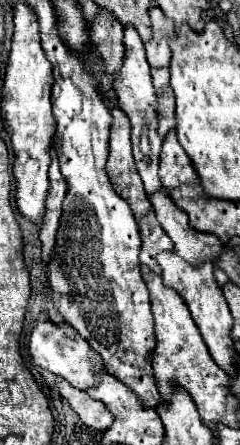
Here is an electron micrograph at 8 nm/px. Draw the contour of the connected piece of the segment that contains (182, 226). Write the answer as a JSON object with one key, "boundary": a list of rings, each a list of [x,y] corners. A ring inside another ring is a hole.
{"boundary":[[[164,186],[160,190],[156,190],[154,194],[150,194],[148,198],[156,210],[160,226],[172,238],[174,252],[178,256],[182,256],[190,264],[198,264],[204,258],[214,260],[220,254],[222,242],[214,234],[204,234],[204,232],[192,230],[188,224],[186,212],[174,204],[174,200],[170,198],[170,194]]]}

